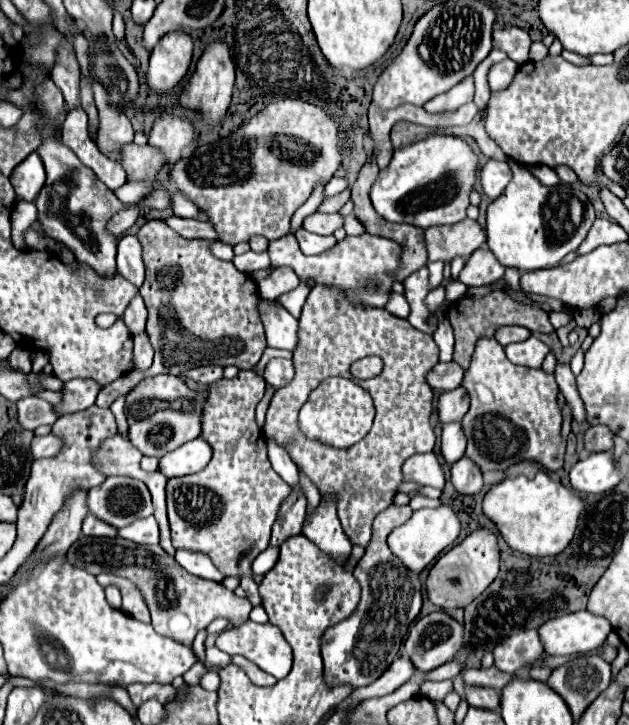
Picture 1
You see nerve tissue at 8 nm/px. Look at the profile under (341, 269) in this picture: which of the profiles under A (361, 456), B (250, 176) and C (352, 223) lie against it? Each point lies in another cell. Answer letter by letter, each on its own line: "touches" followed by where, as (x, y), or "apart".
A: touches (348, 296)
B: touches (280, 238)
C: touches (355, 236)

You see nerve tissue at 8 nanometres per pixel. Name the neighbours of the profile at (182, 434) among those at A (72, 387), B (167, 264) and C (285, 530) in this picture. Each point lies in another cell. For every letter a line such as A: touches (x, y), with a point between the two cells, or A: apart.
A: apart
B: touches (149, 377)
C: apart

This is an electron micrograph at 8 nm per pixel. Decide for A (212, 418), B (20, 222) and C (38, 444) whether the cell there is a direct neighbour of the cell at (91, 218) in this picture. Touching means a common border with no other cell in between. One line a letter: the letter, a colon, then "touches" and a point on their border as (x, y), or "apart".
A: apart
B: touches (36, 210)
C: apart

